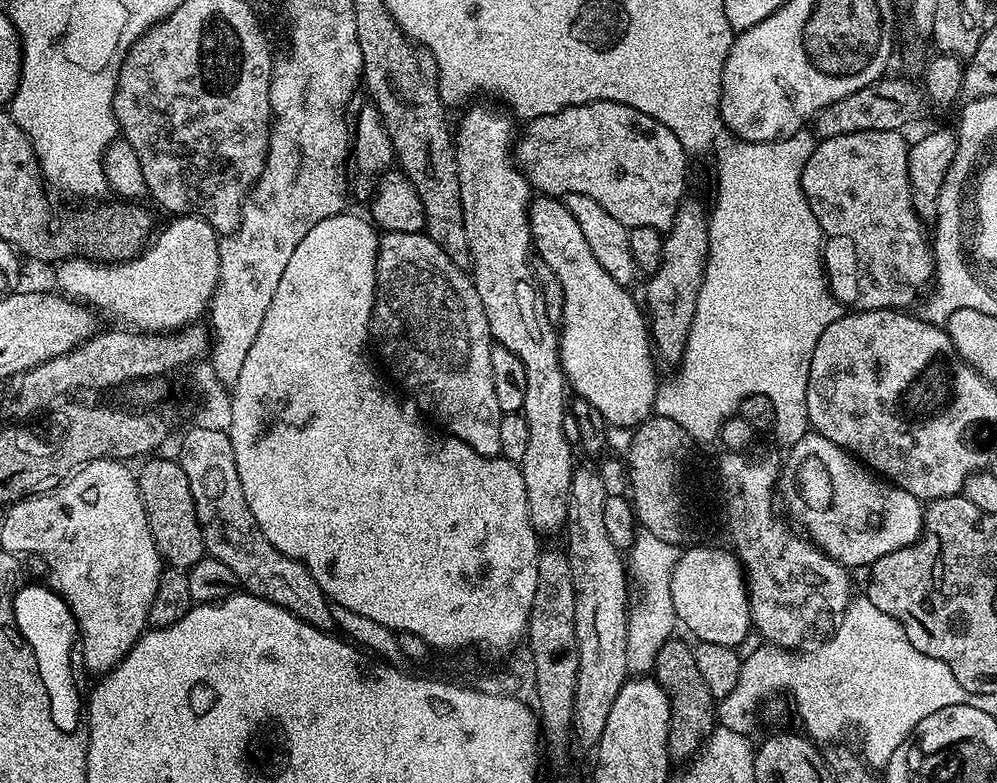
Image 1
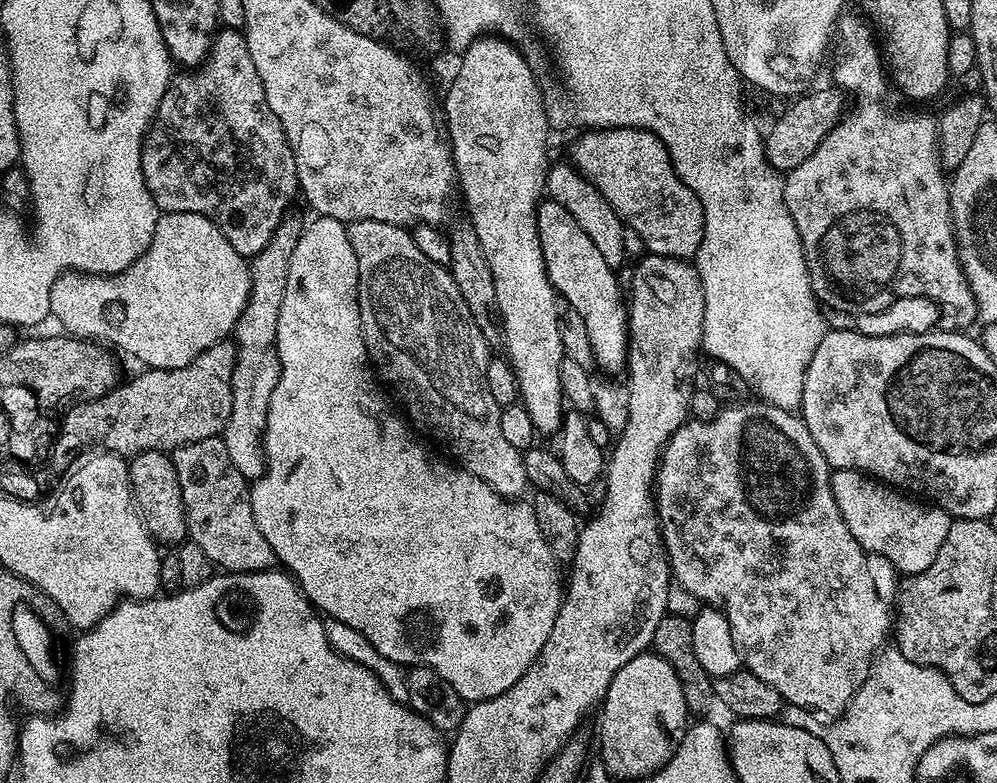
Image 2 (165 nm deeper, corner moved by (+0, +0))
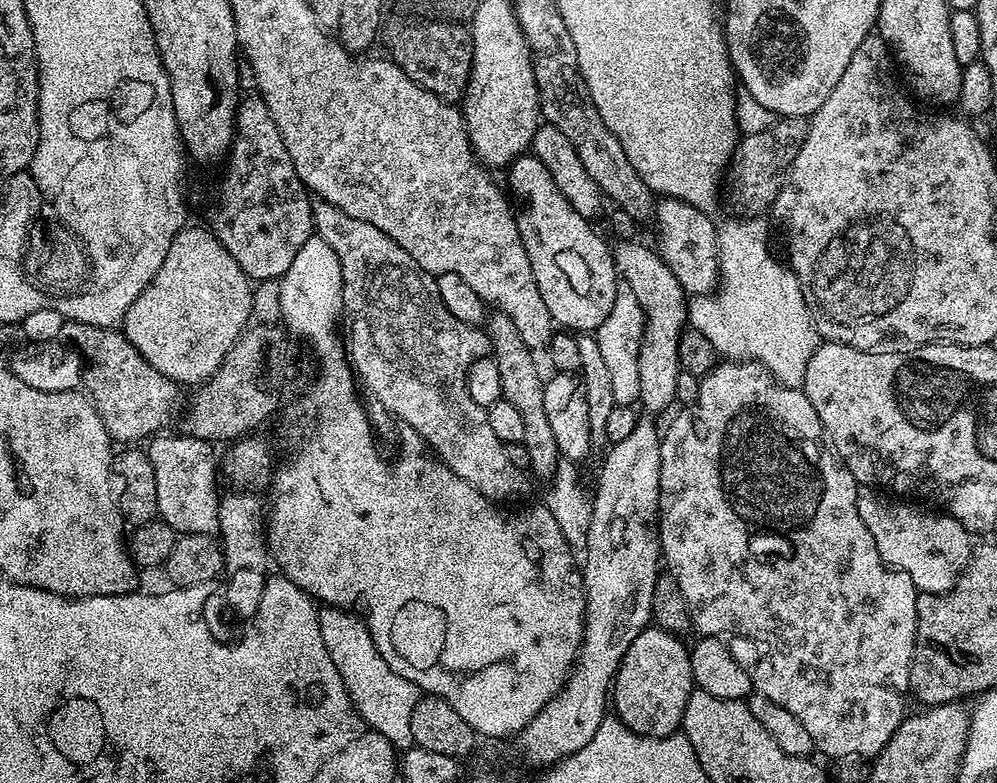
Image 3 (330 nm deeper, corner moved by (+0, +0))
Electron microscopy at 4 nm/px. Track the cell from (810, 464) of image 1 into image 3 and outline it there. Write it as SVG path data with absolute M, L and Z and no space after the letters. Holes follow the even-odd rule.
M872 486L861 487L856 493L858 518L866 522L866 530L870 530L878 554L882 554L891 568L910 574L917 593L949 592L972 555L973 537L952 516L923 512L912 504L899 504L883 495L887 496Z

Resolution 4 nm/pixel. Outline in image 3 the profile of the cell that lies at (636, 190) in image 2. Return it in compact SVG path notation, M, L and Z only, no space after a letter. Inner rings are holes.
M664 198L657 203L654 213L654 225L660 231L660 244L658 251L660 256L674 270L674 278L683 286L685 293L692 298L704 298L717 287L720 280L720 257L716 255L716 233L718 231L717 221L712 221L713 217L707 212L698 210L681 200Z

